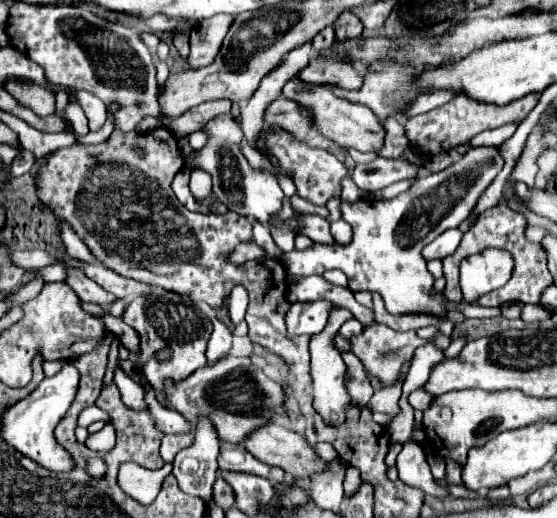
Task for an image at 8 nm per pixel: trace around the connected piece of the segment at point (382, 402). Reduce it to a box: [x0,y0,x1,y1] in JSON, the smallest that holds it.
[367,363,409,417]

